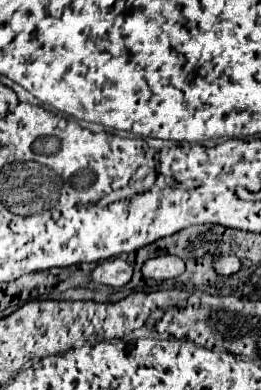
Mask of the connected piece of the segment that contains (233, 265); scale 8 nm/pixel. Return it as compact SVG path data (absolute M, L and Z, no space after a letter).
M221 256L219 262L215 264L215 270L219 270L221 274L233 274L239 270L239 258L237 256Z

